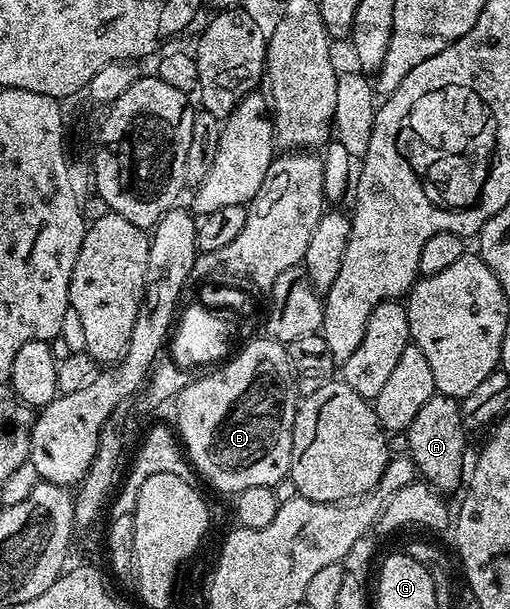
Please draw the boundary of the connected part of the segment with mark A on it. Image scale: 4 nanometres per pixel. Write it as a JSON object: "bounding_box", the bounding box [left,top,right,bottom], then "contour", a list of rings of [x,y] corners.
{"bounding_box":[405,394,469,494],"contour":[[[438,394],[431,396],[429,402],[421,406],[417,418],[413,418],[413,422],[407,427],[405,433],[408,448],[406,451],[411,461],[414,462],[418,475],[432,488],[443,494],[453,491],[459,483],[462,485],[465,480],[463,451],[467,448],[469,436],[463,426],[459,405],[460,401],[454,400],[452,396]]]}

